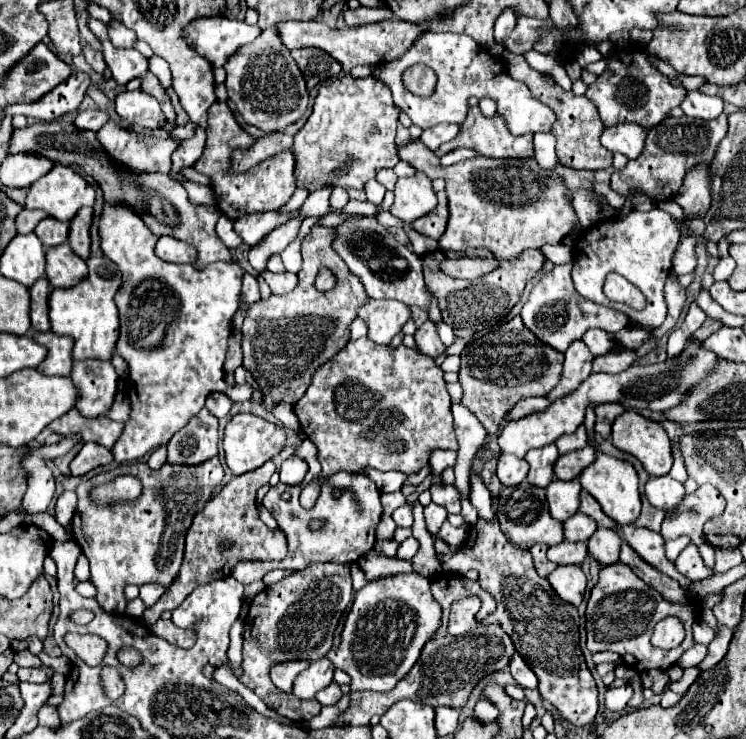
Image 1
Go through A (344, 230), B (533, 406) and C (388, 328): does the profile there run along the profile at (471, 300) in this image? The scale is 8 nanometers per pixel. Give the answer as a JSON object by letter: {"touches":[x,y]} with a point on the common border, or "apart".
{"A":{"touches":[422,273]},"B":"apart","C":"apart"}

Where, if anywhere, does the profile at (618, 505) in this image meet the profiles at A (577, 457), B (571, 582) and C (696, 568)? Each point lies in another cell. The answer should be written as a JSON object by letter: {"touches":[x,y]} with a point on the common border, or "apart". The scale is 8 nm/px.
{"A":{"touches":[589,465]},"B":"apart","C":"apart"}

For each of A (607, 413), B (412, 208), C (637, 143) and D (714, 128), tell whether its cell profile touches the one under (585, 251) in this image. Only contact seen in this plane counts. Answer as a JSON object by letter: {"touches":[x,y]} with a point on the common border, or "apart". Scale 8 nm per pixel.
{"A":"apart","B":"apart","C":"apart","D":{"touches":[625,215]}}

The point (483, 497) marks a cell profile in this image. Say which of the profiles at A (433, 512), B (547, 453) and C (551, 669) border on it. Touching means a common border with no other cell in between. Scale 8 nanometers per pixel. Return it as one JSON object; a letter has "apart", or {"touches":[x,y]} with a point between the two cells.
{"A":"apart","B":"apart","C":{"touches":[486,518]}}

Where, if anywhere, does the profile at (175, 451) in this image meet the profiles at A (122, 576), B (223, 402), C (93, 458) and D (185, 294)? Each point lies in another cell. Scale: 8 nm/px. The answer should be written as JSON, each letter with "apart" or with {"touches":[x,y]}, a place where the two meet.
{"A":{"touches":[191,465]},"B":{"touches":[211,413]},"C":"apart","D":{"touches":[185,425]}}

